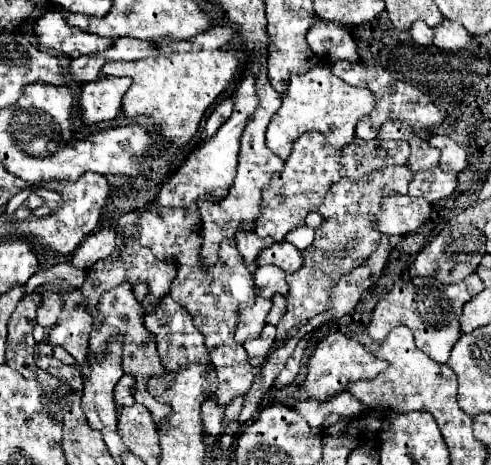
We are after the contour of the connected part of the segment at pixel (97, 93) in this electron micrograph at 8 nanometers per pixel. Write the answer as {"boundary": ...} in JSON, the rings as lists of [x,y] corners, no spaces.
{"boundary":[[[100,76],[90,84],[84,84],[80,94],[80,108],[86,124],[112,120],[122,110],[122,96],[130,88],[130,78]]]}

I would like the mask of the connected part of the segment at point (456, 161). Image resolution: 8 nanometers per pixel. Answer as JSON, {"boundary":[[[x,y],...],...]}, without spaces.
{"boundary":[[[432,136],[432,138],[430,138],[430,144],[442,152],[440,168],[442,168],[444,172],[458,174],[458,172],[462,172],[462,170],[468,166],[468,156],[466,156],[466,152],[464,152],[454,140],[450,140],[450,138],[446,138],[446,136]]]}

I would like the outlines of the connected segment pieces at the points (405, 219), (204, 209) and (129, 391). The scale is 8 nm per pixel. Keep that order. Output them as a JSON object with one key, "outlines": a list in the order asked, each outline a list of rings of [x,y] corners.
{"outlines":[[[[390,194],[382,200],[372,226],[386,236],[404,236],[416,232],[428,216],[430,204],[426,198],[412,200],[408,194]]],[[[260,74],[256,81],[257,94],[260,98],[260,110],[257,110],[246,126],[242,134],[242,146],[240,146],[240,156],[238,156],[238,174],[234,178],[234,184],[230,186],[230,192],[224,200],[220,202],[200,202],[200,216],[202,216],[202,250],[200,250],[200,262],[206,268],[212,268],[218,262],[218,250],[224,240],[234,240],[236,232],[244,228],[246,224],[254,226],[254,222],[260,216],[260,202],[262,202],[262,190],[270,182],[270,176],[278,170],[284,168],[282,158],[278,158],[272,150],[268,150],[264,134],[270,124],[270,116],[276,112],[276,108],[281,106],[281,99],[278,93],[270,85],[266,74]]],[[[124,374],[120,378],[120,382],[114,388],[114,400],[122,406],[130,406],[132,404],[132,396],[134,396],[134,384],[132,384],[132,376]]]]}

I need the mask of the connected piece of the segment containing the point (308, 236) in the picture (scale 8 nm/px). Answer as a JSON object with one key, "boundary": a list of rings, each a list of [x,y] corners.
{"boundary":[[[300,226],[286,236],[286,242],[294,244],[298,250],[306,250],[312,240],[314,240],[314,228],[312,226]]]}

